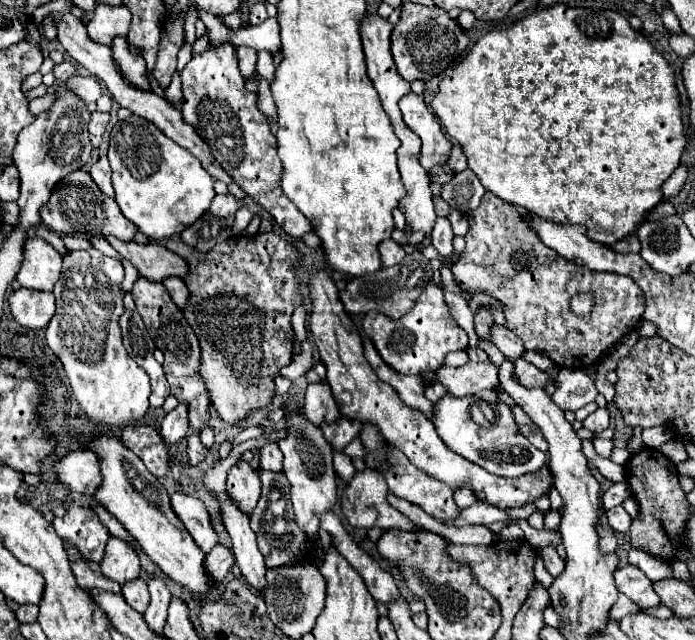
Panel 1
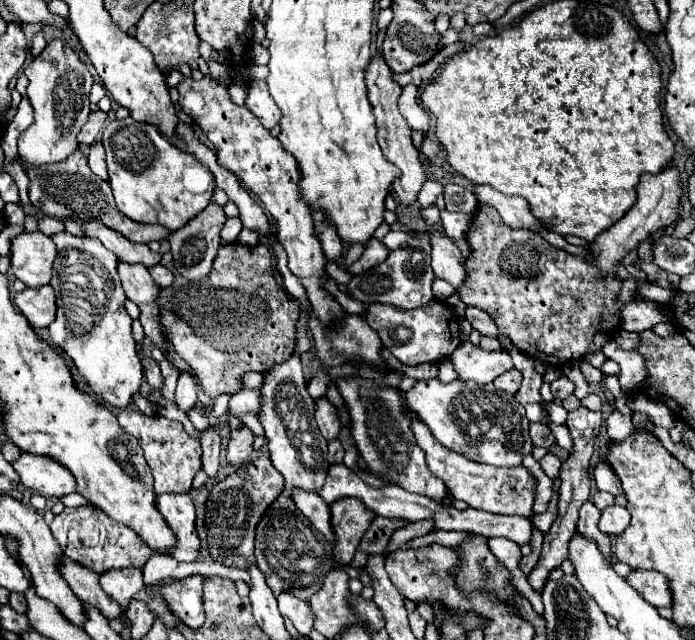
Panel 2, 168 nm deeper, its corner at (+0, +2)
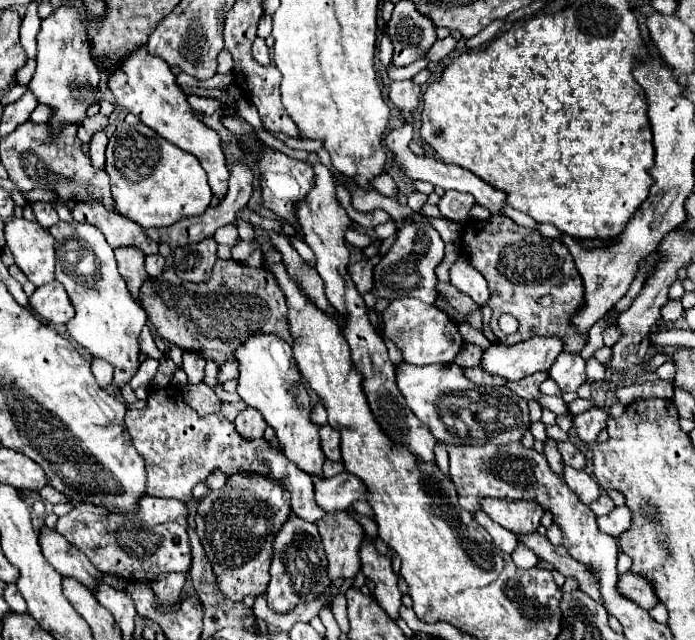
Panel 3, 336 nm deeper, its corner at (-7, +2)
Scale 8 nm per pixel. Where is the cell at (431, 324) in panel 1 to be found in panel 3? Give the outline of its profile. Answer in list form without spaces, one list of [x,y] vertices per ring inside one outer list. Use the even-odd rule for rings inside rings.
[[[402,297],[390,303],[390,307],[384,311],[384,329],[386,335],[402,351],[404,361],[412,365],[452,363],[464,343],[456,325],[448,319],[446,313],[442,313],[434,305],[424,305],[414,297]]]

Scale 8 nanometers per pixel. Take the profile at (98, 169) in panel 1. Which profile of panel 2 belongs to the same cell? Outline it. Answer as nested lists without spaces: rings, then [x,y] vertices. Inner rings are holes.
[[[93,143],[91,145],[91,153],[89,153],[89,167],[95,175],[99,175],[103,181],[109,181],[107,175],[107,163],[105,163],[105,149],[101,143]]]

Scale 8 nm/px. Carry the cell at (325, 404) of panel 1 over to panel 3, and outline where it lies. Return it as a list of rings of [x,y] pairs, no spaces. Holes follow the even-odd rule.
[[[330,425],[320,427],[320,447],[326,459],[330,461],[340,461],[340,433],[334,431]]]

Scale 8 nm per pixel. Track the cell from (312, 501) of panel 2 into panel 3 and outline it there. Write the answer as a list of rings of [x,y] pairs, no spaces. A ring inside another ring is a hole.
[[[152,387],[148,391],[146,407],[142,411],[126,411],[124,425],[132,437],[134,449],[144,457],[146,473],[148,473],[148,489],[150,497],[166,497],[188,503],[190,491],[196,483],[206,481],[212,471],[222,471],[224,475],[232,475],[238,471],[260,473],[264,477],[278,479],[280,485],[290,491],[292,511],[304,519],[316,523],[324,517],[324,511],[316,507],[314,501],[314,483],[308,473],[304,473],[296,463],[284,457],[284,451],[272,447],[264,437],[258,441],[244,441],[240,433],[236,433],[234,425],[220,413],[210,413],[200,417],[186,401],[180,389],[168,387]]]

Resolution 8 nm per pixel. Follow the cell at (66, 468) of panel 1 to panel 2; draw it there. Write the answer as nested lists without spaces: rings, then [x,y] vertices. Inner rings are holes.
[[[23,453],[13,467],[19,473],[21,483],[39,495],[63,497],[77,491],[73,473],[65,471],[65,467],[59,461],[53,461],[53,457]]]

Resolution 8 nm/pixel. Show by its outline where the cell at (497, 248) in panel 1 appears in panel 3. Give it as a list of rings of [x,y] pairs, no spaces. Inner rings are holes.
[[[494,215],[488,221],[468,221],[462,227],[462,249],[470,265],[484,275],[490,287],[490,301],[494,315],[490,327],[502,345],[516,345],[532,335],[560,335],[566,339],[568,353],[578,353],[586,339],[576,335],[568,319],[580,309],[584,301],[582,279],[574,267],[568,247],[558,239],[546,239],[534,229],[516,225],[504,215]],[[508,313],[518,319],[518,331],[504,335],[498,327],[498,317]]]

